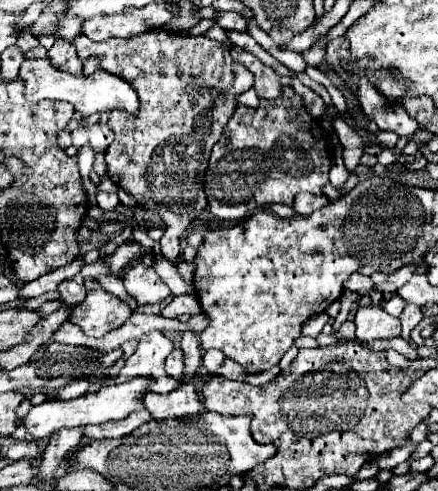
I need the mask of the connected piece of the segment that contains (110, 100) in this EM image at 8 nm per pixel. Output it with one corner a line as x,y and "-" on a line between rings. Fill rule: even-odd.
35,58
35,60
23,62
19,70
19,78
25,82
25,96
31,102
39,102
45,98
65,100
65,102
71,102
75,106
75,112
83,116
103,114
111,110
127,110
131,114
139,112
139,96
135,88
131,88
131,84
127,84
127,80
123,80
121,76
115,76
103,68
95,70
91,76
71,76
69,72
55,68
55,64
51,64
47,58

